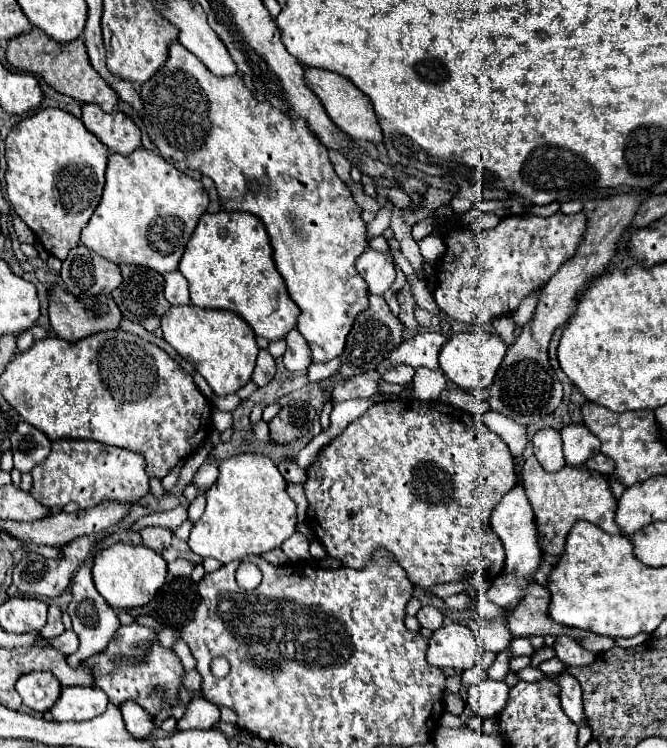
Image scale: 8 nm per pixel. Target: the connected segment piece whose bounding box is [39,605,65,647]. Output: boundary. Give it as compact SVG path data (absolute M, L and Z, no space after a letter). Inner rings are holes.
M49 605L49 621L45 627L39 629L39 635L41 635L41 643L39 647L47 647L51 639L55 639L57 635L61 635L65 631L63 627L63 621L61 621L61 611L57 605Z

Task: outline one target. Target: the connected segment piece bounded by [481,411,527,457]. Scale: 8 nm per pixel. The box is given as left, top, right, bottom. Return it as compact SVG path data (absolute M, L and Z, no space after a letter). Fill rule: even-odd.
M489 411L485 415L481 415L485 425L495 431L509 447L509 451L513 453L513 457L519 457L527 445L527 427L521 425L521 423L515 423L511 421L509 417L505 415L499 415L495 411Z

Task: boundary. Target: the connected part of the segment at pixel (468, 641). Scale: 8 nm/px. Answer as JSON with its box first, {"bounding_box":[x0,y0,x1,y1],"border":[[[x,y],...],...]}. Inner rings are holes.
{"bounding_box":[427,623,481,671],"border":[[[445,623],[429,637],[427,661],[435,667],[451,667],[465,671],[479,661],[481,653],[479,639],[471,629],[459,623]]]}

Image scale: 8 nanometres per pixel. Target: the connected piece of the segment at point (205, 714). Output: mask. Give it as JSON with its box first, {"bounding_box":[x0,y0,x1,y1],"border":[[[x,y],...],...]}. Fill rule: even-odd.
{"bounding_box":[177,697,219,729],"border":[[[193,697],[185,715],[179,719],[177,729],[193,729],[193,727],[217,727],[219,723],[219,709],[211,701],[203,697]]]}

